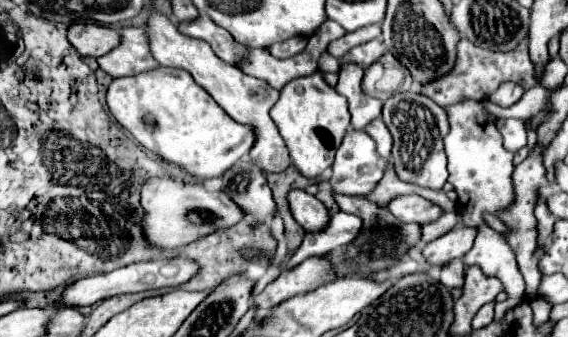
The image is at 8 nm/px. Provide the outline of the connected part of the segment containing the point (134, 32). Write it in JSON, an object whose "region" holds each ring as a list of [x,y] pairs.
{"region":[[[123,27],[119,31],[121,43],[97,59],[99,67],[111,77],[135,75],[141,71],[149,71],[159,63],[151,57],[145,31],[139,27]]]}

